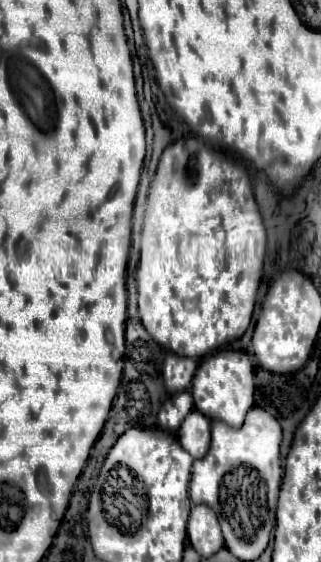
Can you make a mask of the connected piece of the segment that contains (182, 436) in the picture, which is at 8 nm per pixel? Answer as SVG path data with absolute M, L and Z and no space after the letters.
M193 409L185 417L185 423L181 425L177 439L181 447L185 447L185 451L193 455L193 459L201 459L205 451L209 451L209 427L211 421L205 419L205 415L201 415L197 409Z

